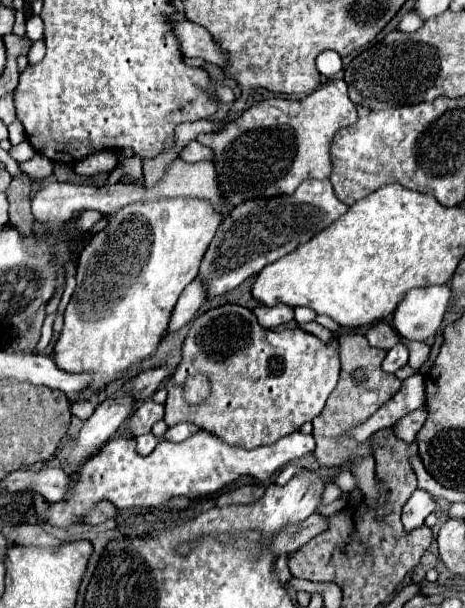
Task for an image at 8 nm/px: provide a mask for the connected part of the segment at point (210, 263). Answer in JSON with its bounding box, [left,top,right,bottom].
[198,180,348,298]

